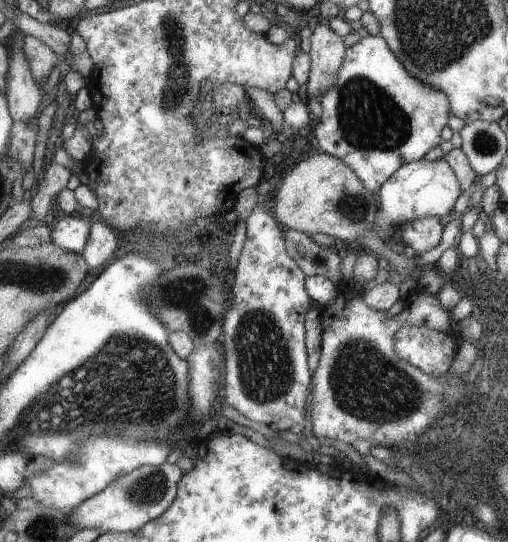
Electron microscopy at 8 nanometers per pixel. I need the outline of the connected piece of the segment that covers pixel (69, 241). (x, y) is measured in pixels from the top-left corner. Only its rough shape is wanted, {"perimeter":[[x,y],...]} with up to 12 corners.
{"perimeter":[[65,214],[51,233],[52,243],[83,253],[89,219]]}

